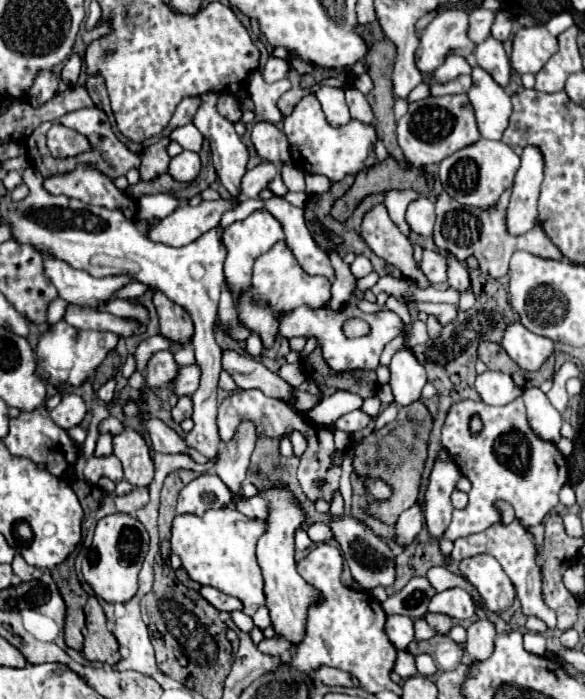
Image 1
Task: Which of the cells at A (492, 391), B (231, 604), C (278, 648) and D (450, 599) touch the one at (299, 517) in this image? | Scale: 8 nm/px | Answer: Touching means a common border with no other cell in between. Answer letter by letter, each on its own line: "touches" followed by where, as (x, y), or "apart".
A: apart
B: apart
C: touches (285, 637)
D: apart

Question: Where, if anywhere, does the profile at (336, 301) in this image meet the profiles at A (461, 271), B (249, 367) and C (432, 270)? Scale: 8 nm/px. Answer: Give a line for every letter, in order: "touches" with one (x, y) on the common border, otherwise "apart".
A: apart
B: apart
C: apart

